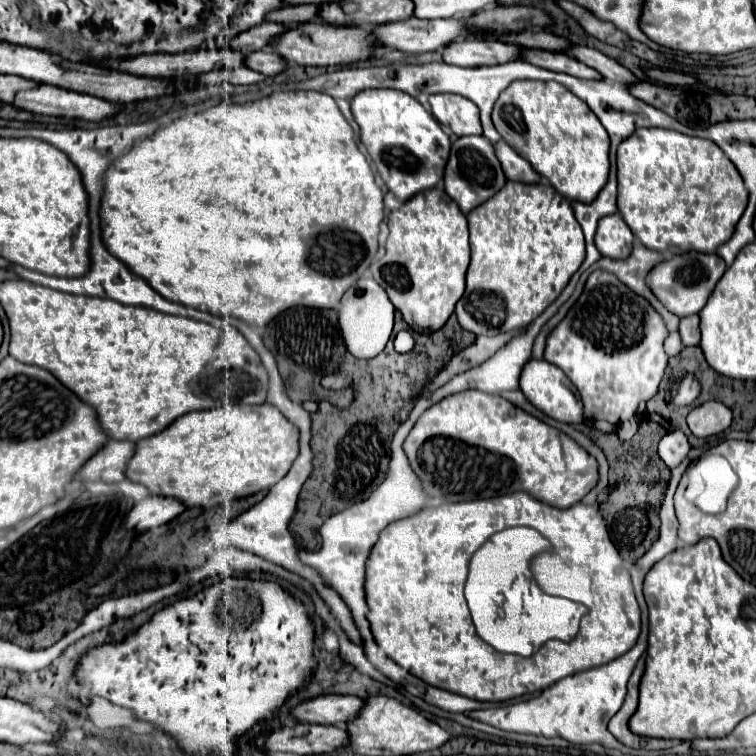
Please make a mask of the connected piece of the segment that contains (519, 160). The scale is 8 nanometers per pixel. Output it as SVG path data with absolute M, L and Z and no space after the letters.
M504 140L494 144L494 148L496 148L496 156L502 160L502 168L508 180L526 182L526 184L536 184L542 180L542 176L528 164L528 160L518 156Z

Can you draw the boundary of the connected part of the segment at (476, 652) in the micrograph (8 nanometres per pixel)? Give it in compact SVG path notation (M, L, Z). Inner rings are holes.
M514 492L510 496L496 496L494 500L472 500L424 508L418 516L394 522L390 524L390 528L386 528L386 532L382 532L378 544L374 546L374 552L370 554L366 572L368 620L382 652L420 680L436 688L452 690L476 700L502 702L524 694L540 692L566 676L616 660L618 656L626 654L640 636L640 606L634 596L630 572L624 568L618 548L610 540L606 520L598 512L598 506L574 504L568 510L560 510L532 498L526 492ZM510 526L530 526L542 532L554 544L554 552L548 556L540 556L534 564L534 576L538 578L540 588L552 596L562 596L590 608L590 612L582 618L580 632L572 640L572 644L550 640L530 660L494 652L494 648L482 642L474 632L474 624L470 620L470 612L464 600L464 582L470 556L494 532Z

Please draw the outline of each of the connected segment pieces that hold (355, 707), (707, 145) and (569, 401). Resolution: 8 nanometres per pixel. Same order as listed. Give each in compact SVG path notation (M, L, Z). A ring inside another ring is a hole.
M320 696L308 700L294 708L294 716L300 722L310 724L332 724L332 726L346 726L348 722L356 720L358 712L364 708L366 700L358 696Z
M638 128L642 130L642 134L634 134L630 138L626 138L620 148L618 148L618 212L622 214L624 222L630 226L632 234L650 250L656 250L656 252L664 252L668 248L680 248L684 252L706 252L706 254L712 254L720 248L720 244L728 242L730 236L734 234L734 228L742 216L742 212L746 210L746 204L748 204L748 188L744 186L744 180L740 176L740 172L736 170L736 166L730 162L730 158L726 158L726 154L714 144L714 142L708 142L704 138L692 138L692 136L684 136L676 130L664 130L664 128Z
M530 360L530 364L526 364L526 368L522 370L520 388L536 408L540 408L544 414L548 414L554 420L568 422L568 424L580 424L586 420L584 404L578 396L576 386L568 380L568 376L558 366L546 362L546 360Z

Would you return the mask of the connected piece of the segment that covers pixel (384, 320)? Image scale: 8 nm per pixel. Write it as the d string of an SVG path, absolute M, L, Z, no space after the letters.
M360 278L358 284L354 284L342 298L338 324L348 352L352 352L356 358L374 358L384 350L386 342L390 340L394 326L394 306L376 280Z

